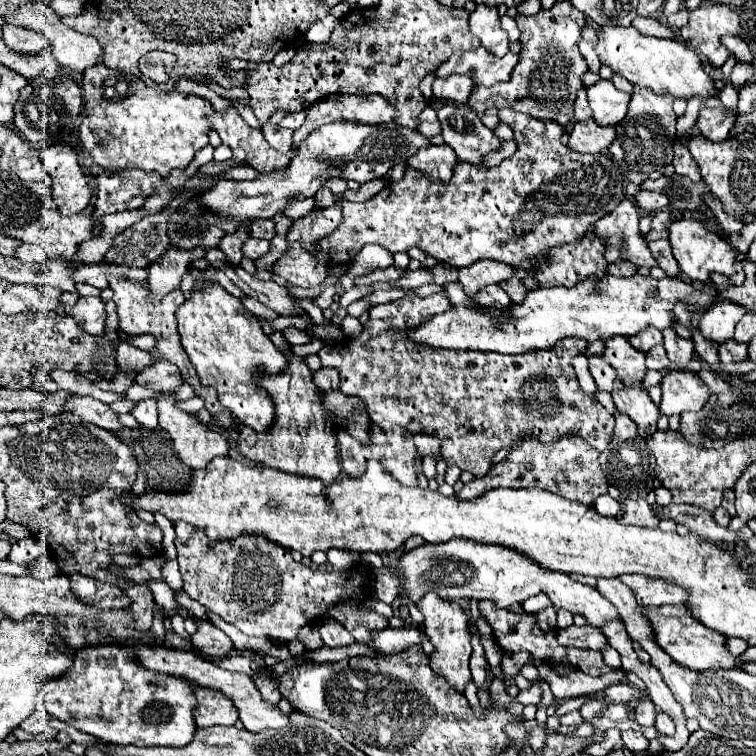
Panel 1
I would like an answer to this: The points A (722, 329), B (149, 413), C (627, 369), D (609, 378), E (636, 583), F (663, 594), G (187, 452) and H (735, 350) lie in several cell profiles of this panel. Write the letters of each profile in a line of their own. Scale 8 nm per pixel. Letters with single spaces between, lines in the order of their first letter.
A
B
C
D
E F
G
H

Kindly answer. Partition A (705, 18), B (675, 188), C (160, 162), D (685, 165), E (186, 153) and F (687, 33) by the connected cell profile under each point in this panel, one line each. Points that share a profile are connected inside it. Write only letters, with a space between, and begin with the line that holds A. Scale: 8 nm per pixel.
A F
B
C E
D

